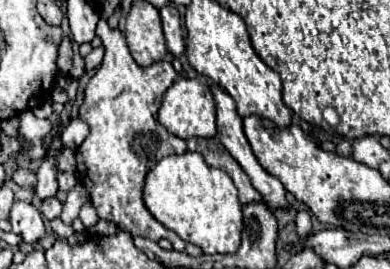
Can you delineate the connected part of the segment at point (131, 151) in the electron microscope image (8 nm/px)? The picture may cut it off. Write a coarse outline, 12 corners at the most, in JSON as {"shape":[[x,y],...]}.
{"shape":[[102,17],[104,59],[78,117],[78,179],[100,219],[184,241],[142,201],[146,173],[184,139],[158,121],[178,75],[136,65]]}

